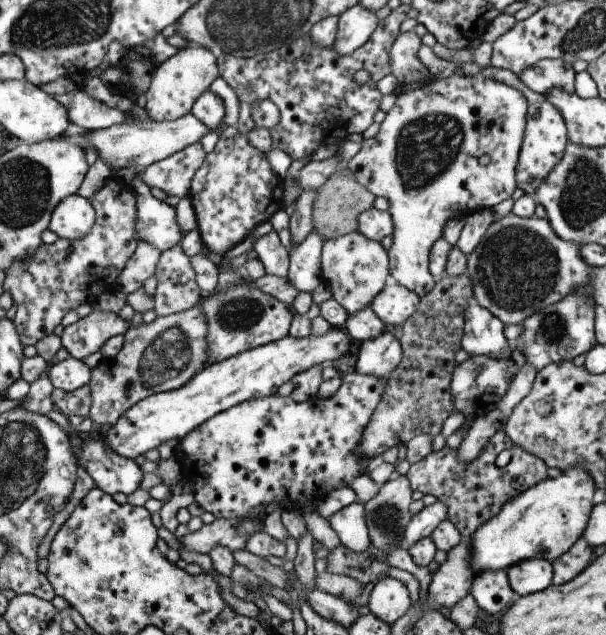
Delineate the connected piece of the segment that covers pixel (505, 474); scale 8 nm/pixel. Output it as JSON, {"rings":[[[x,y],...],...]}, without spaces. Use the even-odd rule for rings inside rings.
{"rings":[[[496,431],[485,444],[483,451],[467,465],[456,460],[455,450],[442,447],[436,452],[430,451],[422,460],[411,464],[405,473],[411,490],[422,494],[432,494],[447,508],[447,519],[459,532],[462,540],[470,538],[471,534],[487,520],[500,512],[502,505],[527,488],[548,479],[547,466],[537,456],[517,447],[502,432]],[[502,450],[510,451],[510,458],[504,467],[498,467],[494,458]]]}

